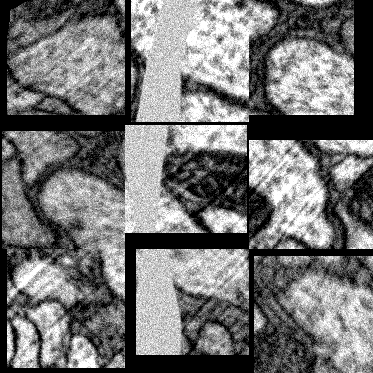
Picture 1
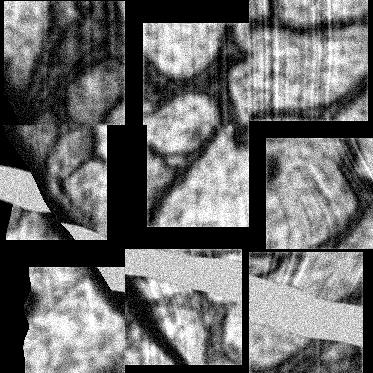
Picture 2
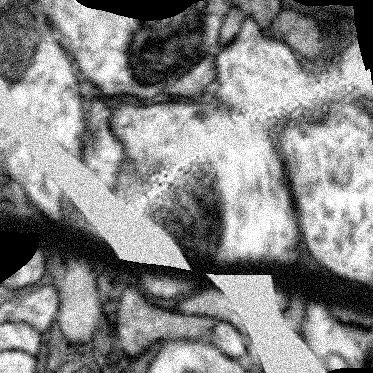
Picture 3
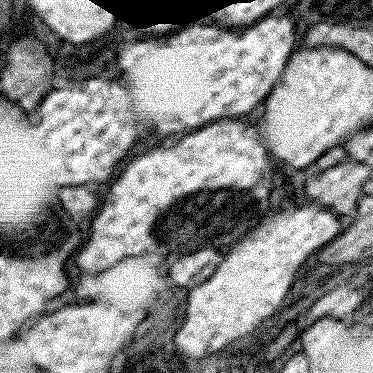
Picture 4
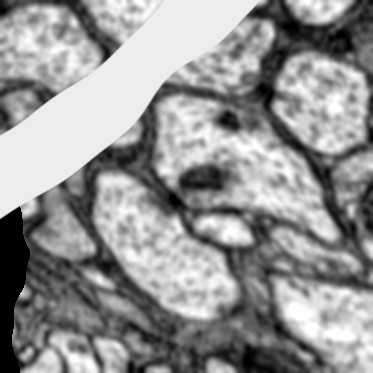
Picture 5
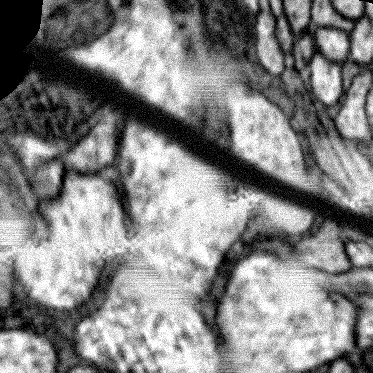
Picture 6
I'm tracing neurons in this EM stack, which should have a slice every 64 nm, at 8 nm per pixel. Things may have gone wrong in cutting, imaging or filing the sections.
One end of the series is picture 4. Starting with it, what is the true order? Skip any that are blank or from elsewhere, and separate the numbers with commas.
4, 1, 3, 6, 5, 2

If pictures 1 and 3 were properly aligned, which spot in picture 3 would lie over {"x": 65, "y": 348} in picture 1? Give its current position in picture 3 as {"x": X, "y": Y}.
{"x": 27, "y": 280}

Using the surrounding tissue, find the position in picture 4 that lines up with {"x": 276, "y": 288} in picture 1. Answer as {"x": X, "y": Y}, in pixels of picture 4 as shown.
{"x": 172, "y": 310}

